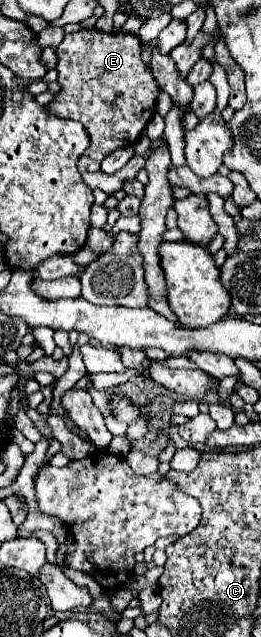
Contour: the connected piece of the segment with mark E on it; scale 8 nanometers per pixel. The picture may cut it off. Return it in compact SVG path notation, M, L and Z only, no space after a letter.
M80 29L76 33L64 35L64 41L56 49L58 63L58 83L62 89L56 93L56 97L44 105L44 109L54 115L54 117L64 117L64 119L76 119L84 123L84 127L92 135L90 147L84 151L84 157L78 159L78 171L100 171L100 163L106 155L110 155L118 147L130 147L134 145L142 131L146 129L148 121L154 115L156 107L156 97L158 97L158 85L152 77L152 73L144 67L140 61L140 39L130 33L102 33L96 29Z

